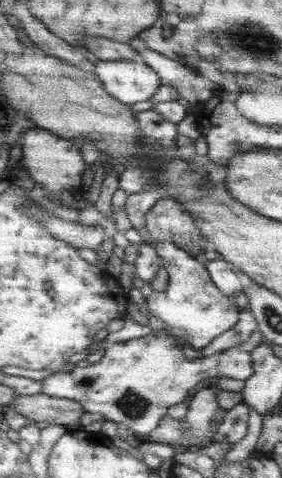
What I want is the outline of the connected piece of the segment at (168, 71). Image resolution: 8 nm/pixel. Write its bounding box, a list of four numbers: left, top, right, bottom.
[130,38,214,106]

